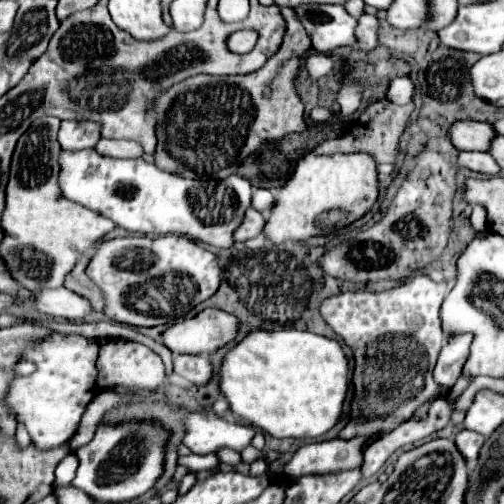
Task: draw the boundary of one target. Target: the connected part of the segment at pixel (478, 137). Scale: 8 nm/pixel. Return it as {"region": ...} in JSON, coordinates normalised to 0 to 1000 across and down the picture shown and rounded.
{"region":[[[905,240],[893,252],[893,276],[913,300],[964,300],[984,272],[984,256],[972,244],[952,240]]]}

